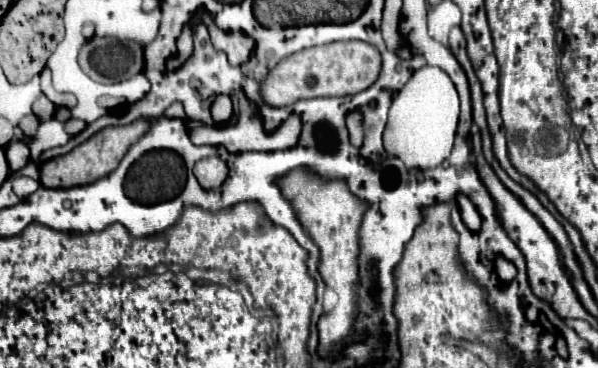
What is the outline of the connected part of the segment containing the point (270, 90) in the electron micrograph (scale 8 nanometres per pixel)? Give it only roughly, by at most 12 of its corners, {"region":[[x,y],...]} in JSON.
{"region":[[361,40],[305,48],[261,82],[273,108],[367,90],[381,54]]}

